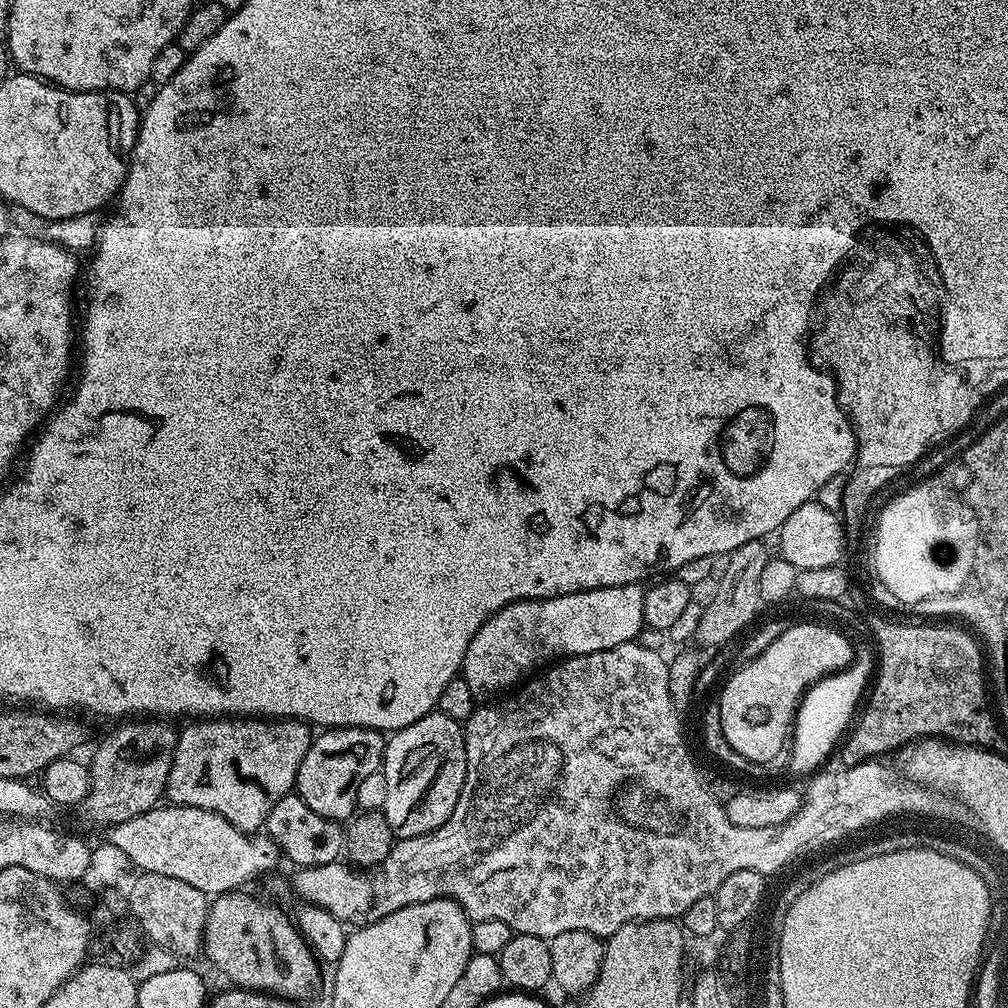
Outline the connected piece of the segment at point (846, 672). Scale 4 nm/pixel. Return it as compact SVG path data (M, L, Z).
M856 658L847 668L824 677L804 693L796 713L794 731L790 736L790 752L792 748L794 771L815 773L821 767L819 764L831 754L832 747L834 747L834 752L857 715L858 705L865 695L869 680L870 668L867 668L860 658Z

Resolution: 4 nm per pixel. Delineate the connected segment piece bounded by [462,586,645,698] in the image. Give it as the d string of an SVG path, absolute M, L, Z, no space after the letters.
M625 586L623 588L595 588L594 590L582 590L575 592L573 596L555 596L554 598L542 598L541 600L517 600L515 604L507 604L502 611L492 615L492 619L478 630L478 634L474 634L474 638L470 638L470 646L468 653L464 656L464 666L462 675L464 681L470 686L470 690L476 693L477 697L488 698L491 692L500 692L507 684L512 684L516 680L516 676L520 676L524 672L524 668L541 667L540 660L548 660L552 662L557 659L556 652L564 652L560 654L579 654L582 652L597 652L598 650L610 650L613 644L630 644L637 639L638 630L645 627L644 623L644 594L645 589L640 586Z

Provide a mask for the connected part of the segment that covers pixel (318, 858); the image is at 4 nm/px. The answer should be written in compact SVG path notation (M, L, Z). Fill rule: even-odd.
M295 794L283 796L274 802L274 810L270 810L264 828L280 848L283 859L289 860L296 868L337 863L346 848L346 832L341 821L314 814L314 810L310 810L310 806L306 806L306 802L302 802L302 798Z

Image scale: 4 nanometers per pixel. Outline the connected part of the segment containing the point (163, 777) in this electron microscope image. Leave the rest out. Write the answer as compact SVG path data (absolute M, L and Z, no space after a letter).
M132 718L117 723L113 727L116 729L93 750L88 770L92 788L82 805L90 823L105 826L124 823L161 803L178 735L177 729L168 724L171 723L164 718Z

